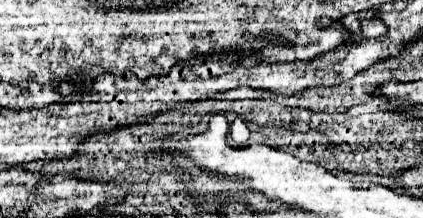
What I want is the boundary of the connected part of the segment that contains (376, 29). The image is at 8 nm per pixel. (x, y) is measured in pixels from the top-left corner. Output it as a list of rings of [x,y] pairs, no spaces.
[[[377,17],[362,22],[361,31],[367,38],[383,36],[385,30],[387,30],[387,28],[385,28],[385,25]]]

